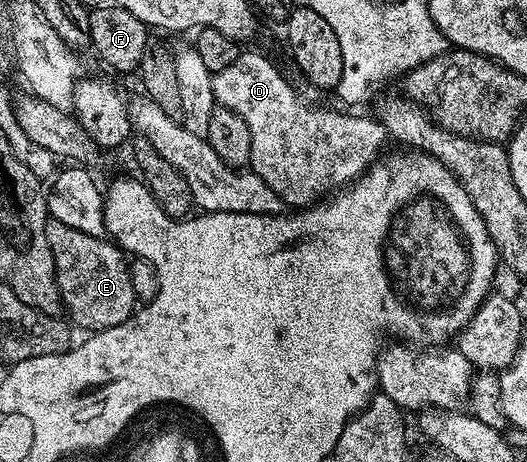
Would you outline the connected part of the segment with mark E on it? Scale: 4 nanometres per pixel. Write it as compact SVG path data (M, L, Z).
M48 219L45 226L45 238L55 263L55 277L59 287L59 299L62 307L71 311L70 319L83 328L91 328L92 333L112 328L125 322L136 311L137 301L128 257L118 243L103 236L81 234L65 222Z

